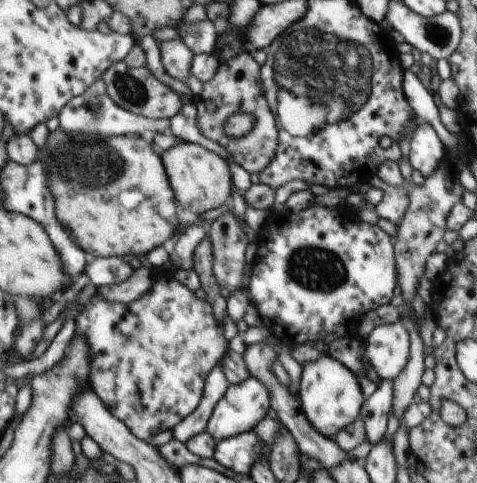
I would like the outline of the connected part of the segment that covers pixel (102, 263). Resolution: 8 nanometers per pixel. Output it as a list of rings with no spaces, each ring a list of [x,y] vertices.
[[[95,257],[83,272],[95,287],[123,282],[131,276],[133,270],[121,257]]]

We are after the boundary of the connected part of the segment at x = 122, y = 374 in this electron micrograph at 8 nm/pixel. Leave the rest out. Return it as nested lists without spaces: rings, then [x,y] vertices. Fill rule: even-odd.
[[[165,273],[165,279],[153,279],[151,288],[138,298],[127,304],[112,303],[103,300],[96,296],[91,296],[87,299],[82,309],[76,314],[74,318],[74,334],[83,335],[86,338],[88,349],[90,350],[90,376],[89,388],[98,395],[99,400],[105,407],[130,431],[139,439],[148,441],[151,436],[163,431],[171,430],[178,422],[181,422],[188,414],[191,414],[198,405],[199,399],[202,395],[202,388],[204,387],[204,378],[209,374],[209,371],[217,365],[222,356],[226,354],[227,341],[224,337],[224,330],[222,324],[218,324],[218,320],[214,317],[211,305],[206,299],[199,300],[193,292],[186,287],[186,285],[179,284],[173,277],[173,274]]]

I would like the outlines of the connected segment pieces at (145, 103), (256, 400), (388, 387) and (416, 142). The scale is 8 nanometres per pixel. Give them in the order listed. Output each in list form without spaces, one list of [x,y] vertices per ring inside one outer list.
[[[117,61],[103,71],[101,78],[109,98],[131,114],[161,120],[161,118],[170,119],[180,111],[182,103],[179,95],[157,80],[146,67],[133,68],[127,66],[124,61]]]
[[[248,376],[237,384],[230,385],[222,394],[222,397],[215,403],[204,431],[214,437],[216,442],[249,432],[266,416],[267,408],[270,407],[270,400],[267,389],[257,380]]]
[[[382,380],[379,387],[364,400],[359,419],[363,421],[364,433],[371,447],[384,438],[387,414],[391,408],[392,382]]]
[[[419,124],[412,135],[409,144],[408,161],[413,169],[421,176],[428,177],[433,174],[442,162],[446,148],[435,134],[431,125]]]

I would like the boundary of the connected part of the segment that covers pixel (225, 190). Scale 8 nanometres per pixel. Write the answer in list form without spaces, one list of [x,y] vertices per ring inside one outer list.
[[[179,142],[161,154],[162,164],[169,178],[175,198],[184,208],[198,216],[223,204],[231,192],[231,178],[227,172],[227,163],[219,155],[197,145],[197,143]]]

